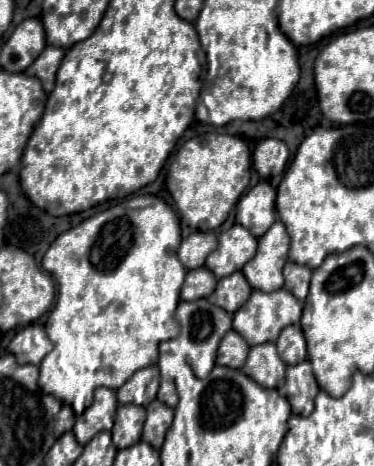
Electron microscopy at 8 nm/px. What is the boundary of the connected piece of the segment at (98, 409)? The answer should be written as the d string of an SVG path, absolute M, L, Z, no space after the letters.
M111 388L95 390L95 402L81 416L77 416L73 426L73 434L77 436L77 442L87 444L95 434L103 430L111 430L115 420L115 410L117 410L115 390Z

